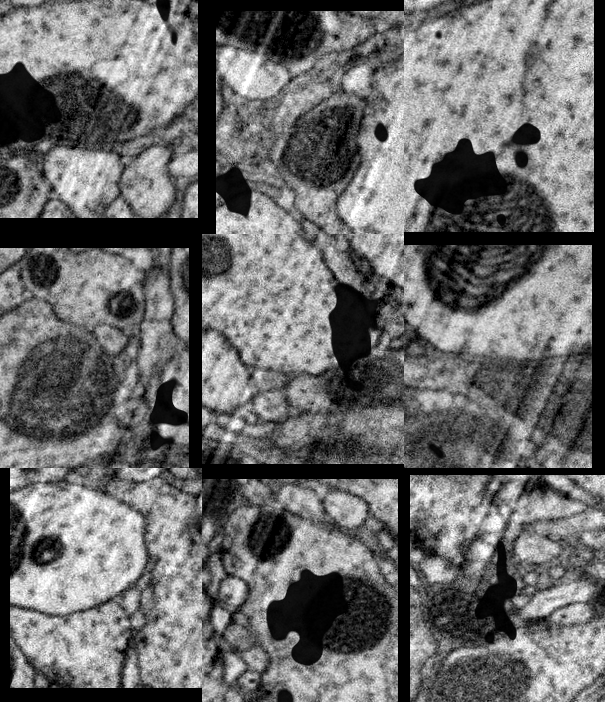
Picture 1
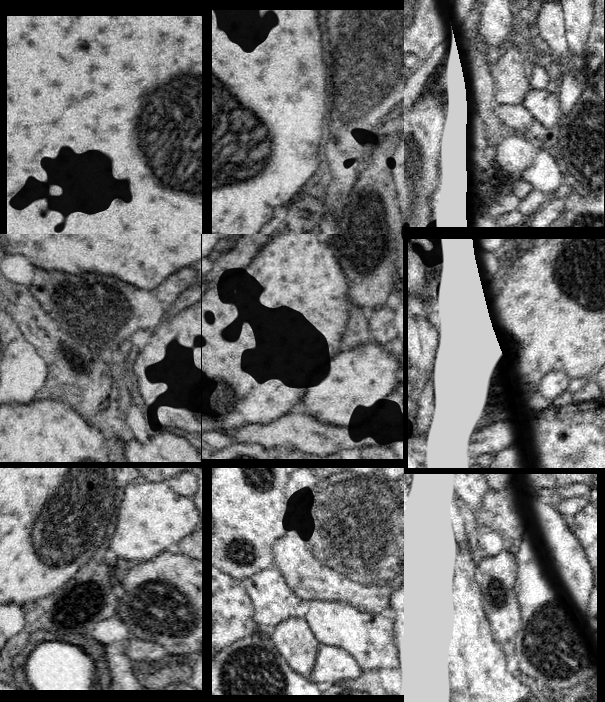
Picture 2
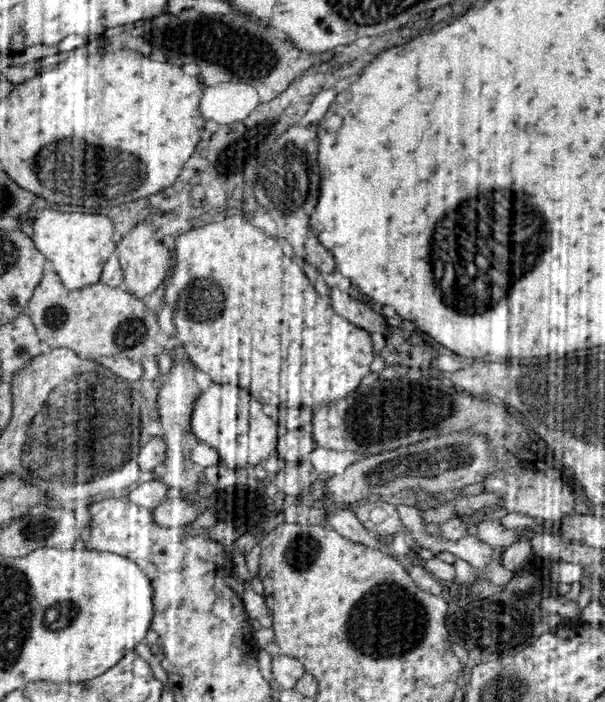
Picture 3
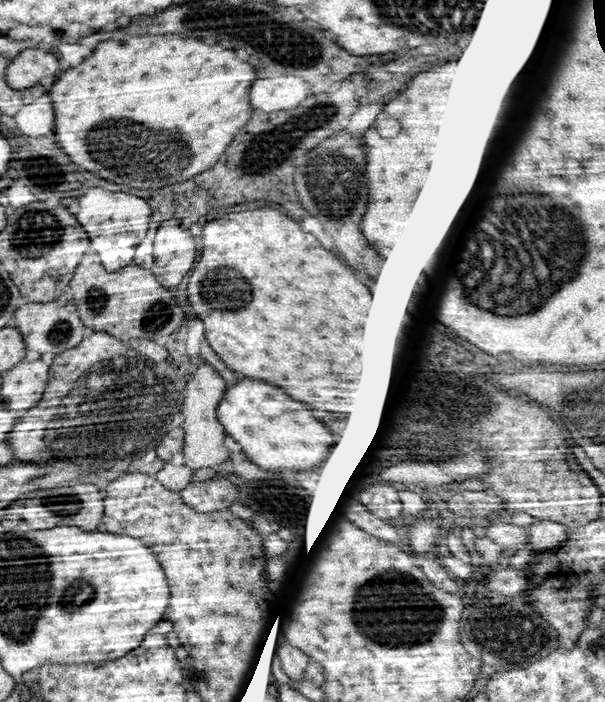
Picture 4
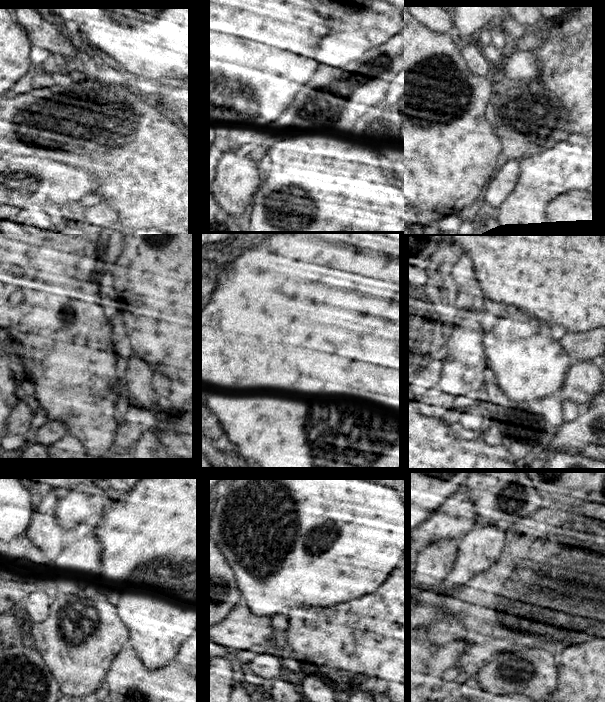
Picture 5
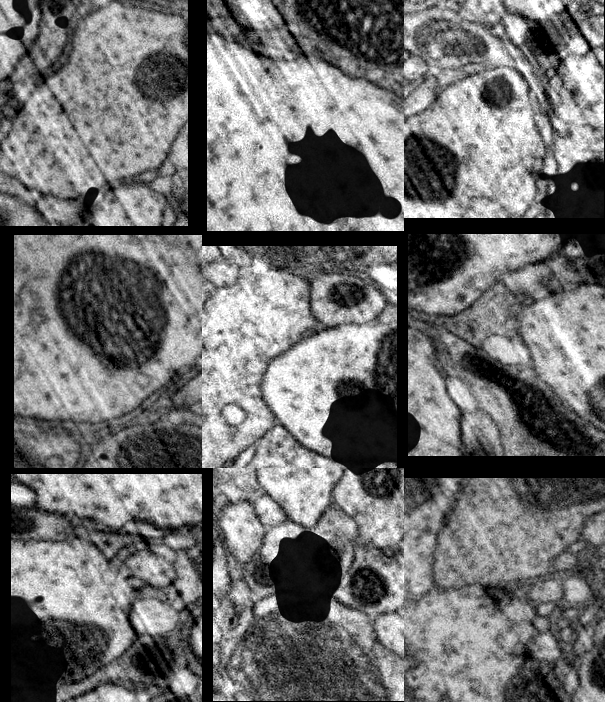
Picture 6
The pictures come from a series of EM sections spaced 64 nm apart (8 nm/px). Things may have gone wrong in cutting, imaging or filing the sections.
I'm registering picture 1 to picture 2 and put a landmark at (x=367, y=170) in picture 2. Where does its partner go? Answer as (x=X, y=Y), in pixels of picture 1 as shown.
(x=436, y=399)

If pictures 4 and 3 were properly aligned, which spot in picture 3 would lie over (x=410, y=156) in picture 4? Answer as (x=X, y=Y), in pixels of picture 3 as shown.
(x=351, y=151)

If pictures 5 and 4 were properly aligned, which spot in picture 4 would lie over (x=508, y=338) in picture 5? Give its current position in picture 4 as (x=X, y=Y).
(x=253, y=413)

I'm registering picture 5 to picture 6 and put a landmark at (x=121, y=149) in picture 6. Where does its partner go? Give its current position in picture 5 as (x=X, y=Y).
(x=533, y=283)

